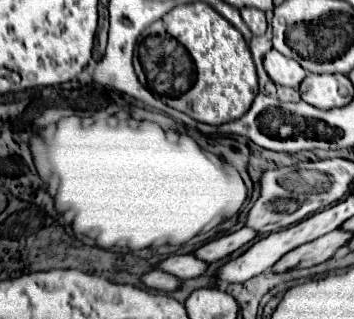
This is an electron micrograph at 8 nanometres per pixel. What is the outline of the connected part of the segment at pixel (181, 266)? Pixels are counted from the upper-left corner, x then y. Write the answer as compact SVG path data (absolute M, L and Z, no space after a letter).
M171 254L165 260L161 260L157 264L157 268L167 272L167 274L173 274L179 280L189 280L189 278L197 278L197 276L205 274L207 264L203 264L201 260L193 258L191 254L183 254L183 256Z

